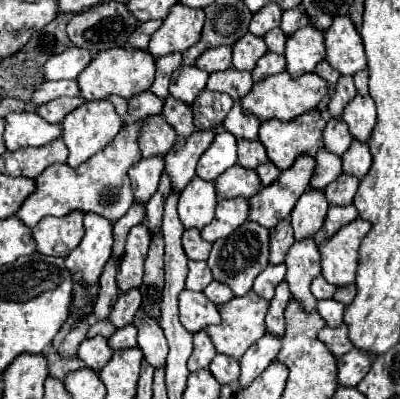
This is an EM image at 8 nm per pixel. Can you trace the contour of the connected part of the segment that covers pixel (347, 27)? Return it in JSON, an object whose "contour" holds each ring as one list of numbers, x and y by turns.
{"contour":[[337,16,331,28,325,32,327,62,343,76,355,76,359,70,367,70,367,58,361,36,349,16]]}

